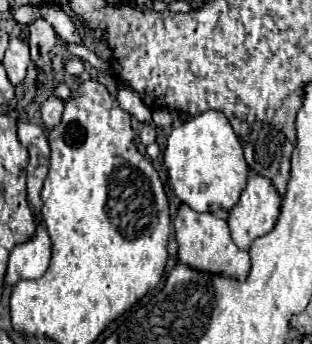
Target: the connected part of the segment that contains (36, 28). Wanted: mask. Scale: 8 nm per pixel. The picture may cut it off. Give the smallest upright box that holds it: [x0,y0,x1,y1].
[27,19,56,59]

